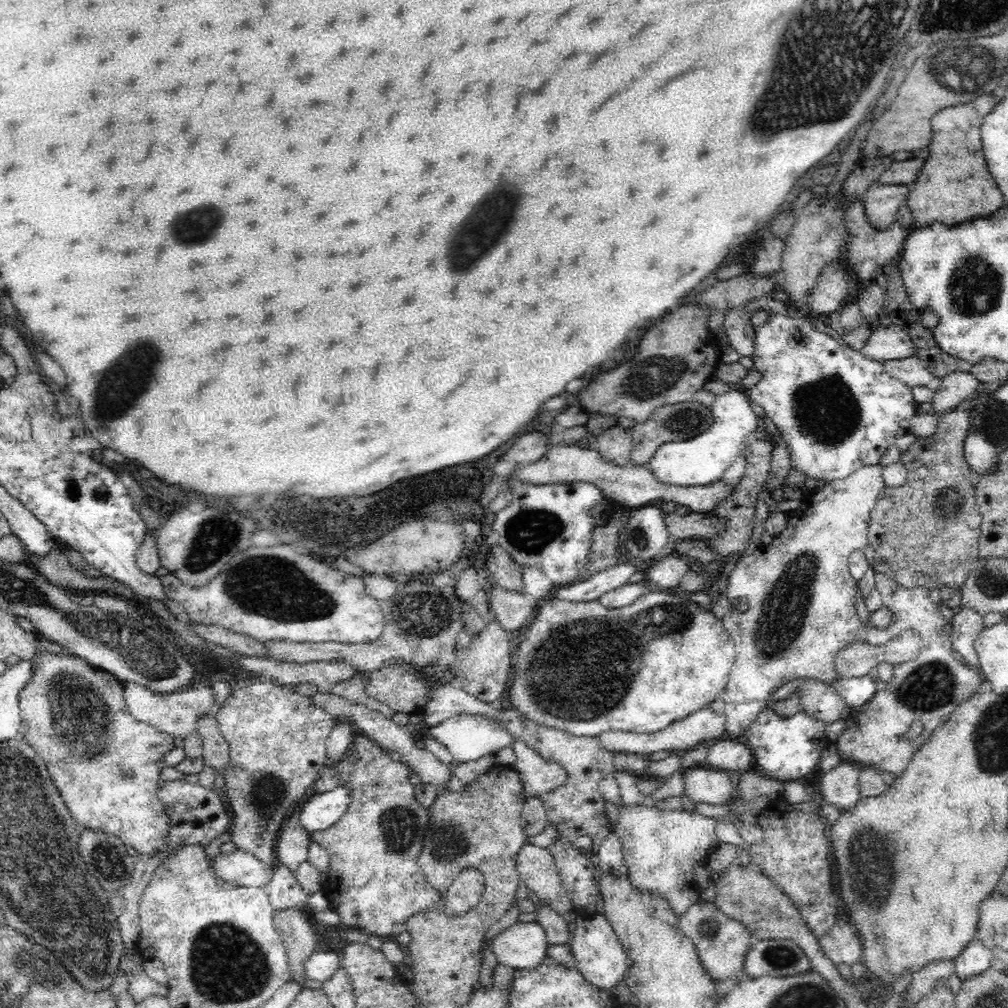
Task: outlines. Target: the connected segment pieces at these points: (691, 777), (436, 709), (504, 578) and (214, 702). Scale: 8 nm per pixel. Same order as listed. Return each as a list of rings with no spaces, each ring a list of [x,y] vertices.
[[[698,766],[684,770],[684,794],[696,804],[706,802],[714,806],[730,804],[736,798],[736,782],[728,776],[730,772],[722,772],[708,766]]]
[[[446,682],[446,684],[438,684],[432,690],[430,700],[426,702],[422,714],[424,714],[424,720],[434,728],[446,718],[452,718],[458,714],[480,714],[480,716],[494,718],[502,724],[504,710],[496,710],[492,704],[476,700],[476,696],[468,694],[460,686]]]
[[[492,546],[488,552],[488,570],[494,576],[496,584],[504,590],[512,590],[524,594],[524,580],[522,580],[522,566],[514,562],[500,546]]]
[[[122,682],[124,686],[124,698],[128,704],[128,712],[136,722],[146,722],[150,726],[156,726],[160,732],[172,736],[172,738],[188,738],[192,732],[198,728],[200,716],[216,716],[218,710],[222,708],[222,702],[216,698],[214,690],[208,688],[206,684],[198,684],[196,688],[182,690],[182,692],[172,692],[168,696],[158,696],[150,692],[146,686],[140,686],[136,682]]]

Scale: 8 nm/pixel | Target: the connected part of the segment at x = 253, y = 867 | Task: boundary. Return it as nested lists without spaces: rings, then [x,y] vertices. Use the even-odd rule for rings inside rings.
[[[244,850],[218,854],[214,860],[210,860],[210,868],[218,880],[244,888],[264,888],[274,876],[272,866],[266,866],[254,854]]]

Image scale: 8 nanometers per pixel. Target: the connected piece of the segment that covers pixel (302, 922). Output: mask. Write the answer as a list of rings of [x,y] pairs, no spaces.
[[[302,908],[274,910],[274,922],[276,922],[276,930],[280,930],[282,942],[288,950],[290,982],[294,982],[302,990],[306,990],[306,984],[304,984],[308,980],[306,962],[318,944],[318,936],[310,928],[308,912],[304,914]]]

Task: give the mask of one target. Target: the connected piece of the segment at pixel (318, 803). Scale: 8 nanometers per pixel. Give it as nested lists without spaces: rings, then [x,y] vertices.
[[[338,786],[326,794],[312,794],[302,804],[300,822],[308,832],[324,832],[334,826],[340,816],[348,810],[352,800],[352,790],[348,786]]]

